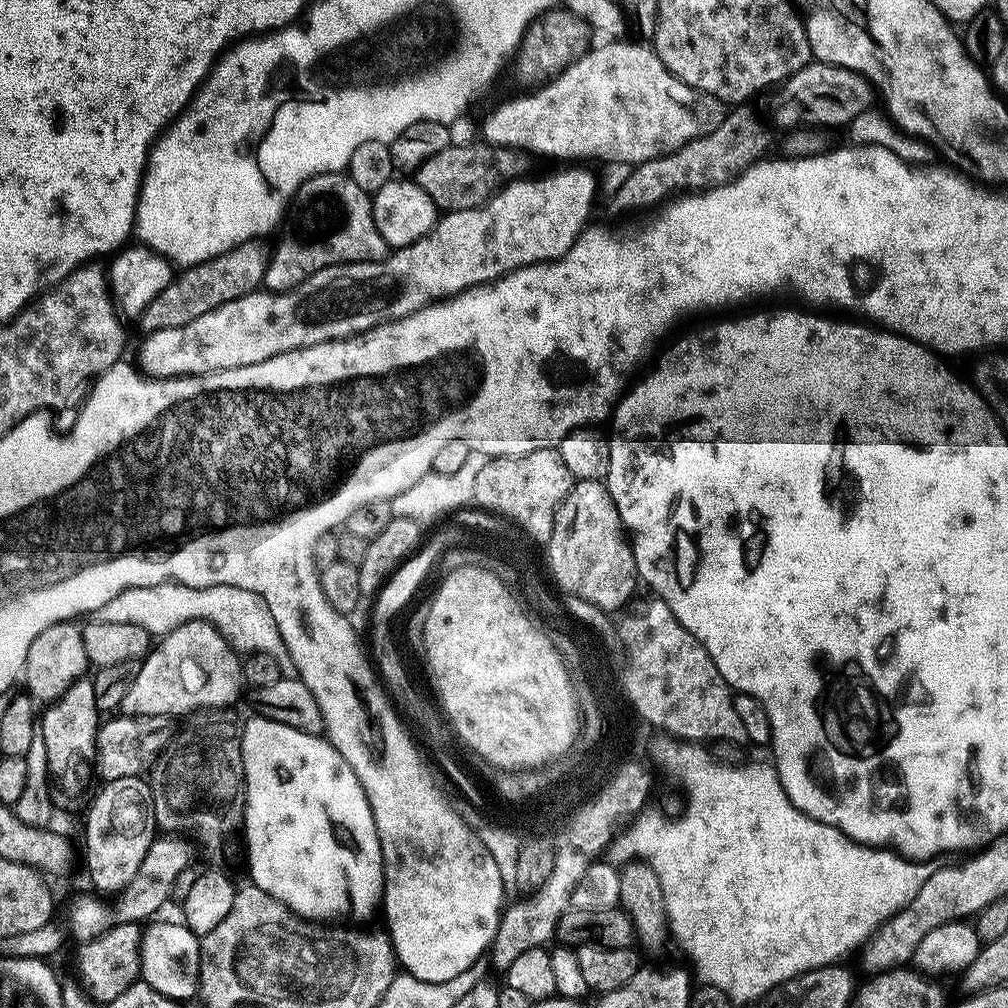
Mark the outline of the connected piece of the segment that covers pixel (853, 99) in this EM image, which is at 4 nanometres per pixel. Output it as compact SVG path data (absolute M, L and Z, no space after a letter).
M810 62L802 70L789 76L783 83L784 98L786 100L783 108L776 112L776 122L785 128L792 128L801 124L802 120L810 119L822 126L830 124L841 124L847 126L852 123L852 119L858 114L869 111L873 107L872 91L874 85L871 80L862 72L857 72L855 68L843 68L837 64L821 64L819 62Z

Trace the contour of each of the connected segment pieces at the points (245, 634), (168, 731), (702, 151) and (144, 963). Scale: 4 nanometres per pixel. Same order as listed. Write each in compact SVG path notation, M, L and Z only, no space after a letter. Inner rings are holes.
M165 582L150 585L148 588L128 588L119 592L106 606L107 619L142 626L153 637L159 638L173 632L191 620L205 620L220 632L228 647L237 654L270 654L278 662L281 673L295 673L296 667L288 653L282 634L270 614L270 606L258 594L242 590L238 586L210 586L209 588L191 588L185 584Z
M125 716L108 718L101 723L96 734L95 771L101 781L127 776L144 776L158 757L173 743L171 716ZM170 743L168 746L167 744ZM165 747L165 748L164 748Z
M748 102L735 105L725 115L717 130L690 141L678 151L635 165L630 177L612 197L612 202L620 208L654 204L660 199L663 201L666 198L664 196L672 190L688 184L692 188L700 188L715 180L725 181L730 175L761 159L772 142L772 134L760 128L759 122L754 118L752 106Z
M157 919L157 924L149 923L140 937L140 976L158 993L172 1000L188 1000L198 992L198 969L200 966L200 940L182 922L171 924L168 920Z

